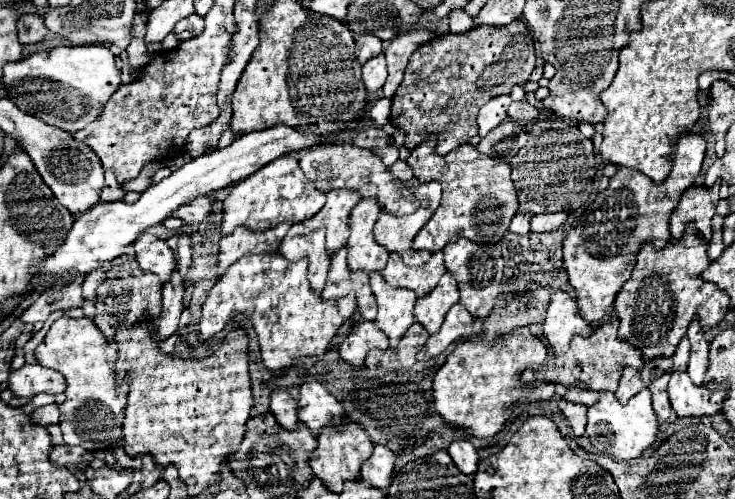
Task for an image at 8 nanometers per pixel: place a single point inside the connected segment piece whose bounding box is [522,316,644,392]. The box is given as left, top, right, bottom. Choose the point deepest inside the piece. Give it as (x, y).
(596, 362)

